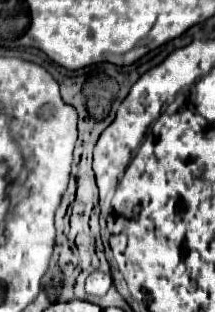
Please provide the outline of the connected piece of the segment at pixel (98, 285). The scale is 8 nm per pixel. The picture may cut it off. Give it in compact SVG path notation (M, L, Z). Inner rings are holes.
M93 272L85 284L85 292L89 296L105 296L109 288L111 288L111 274L105 272Z

